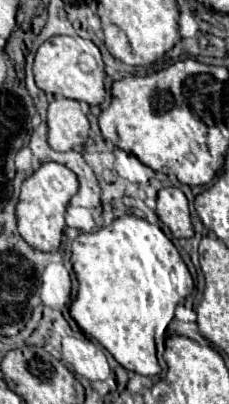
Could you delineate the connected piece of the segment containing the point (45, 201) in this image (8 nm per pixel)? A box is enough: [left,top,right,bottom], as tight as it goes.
[16,161,78,253]

